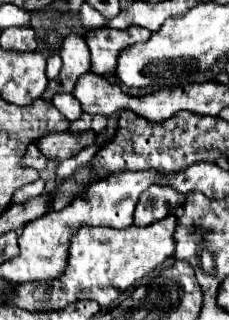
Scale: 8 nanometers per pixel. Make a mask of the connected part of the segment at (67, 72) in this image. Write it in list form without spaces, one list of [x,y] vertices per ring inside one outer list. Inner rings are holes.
[[[76,32],[68,34],[64,38],[62,50],[60,50],[60,58],[64,62],[62,70],[60,70],[60,76],[56,80],[52,80],[50,86],[48,86],[48,92],[42,94],[42,98],[46,98],[46,100],[50,100],[52,94],[56,94],[56,92],[72,92],[72,86],[76,84],[80,74],[90,70],[88,44]]]

